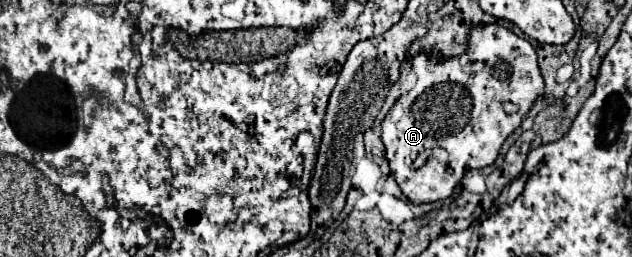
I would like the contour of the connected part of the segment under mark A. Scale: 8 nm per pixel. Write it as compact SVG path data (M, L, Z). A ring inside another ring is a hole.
M492 23L476 25L476 29L468 33L468 49L460 57L436 61L428 57L426 51L420 51L412 59L412 71L418 75L418 81L406 95L398 97L384 117L382 143L402 193L414 205L422 205L450 197L466 171L494 163L506 137L520 127L522 117L530 111L536 97L544 95L544 79L536 61L536 49L530 41ZM504 103L512 103L516 109L506 111Z

